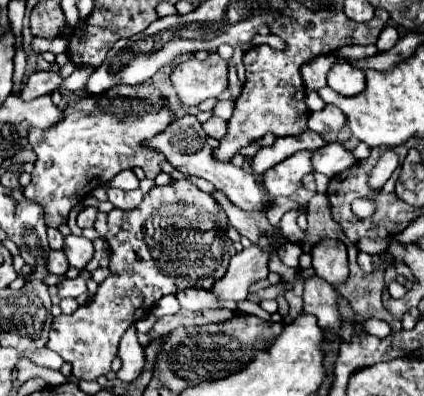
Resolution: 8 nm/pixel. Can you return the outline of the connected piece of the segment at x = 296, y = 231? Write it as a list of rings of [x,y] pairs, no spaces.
[[[289,210],[279,222],[279,230],[281,230],[283,238],[287,238],[289,242],[301,244],[305,240],[305,232],[297,226],[297,216],[299,216],[297,210]]]

